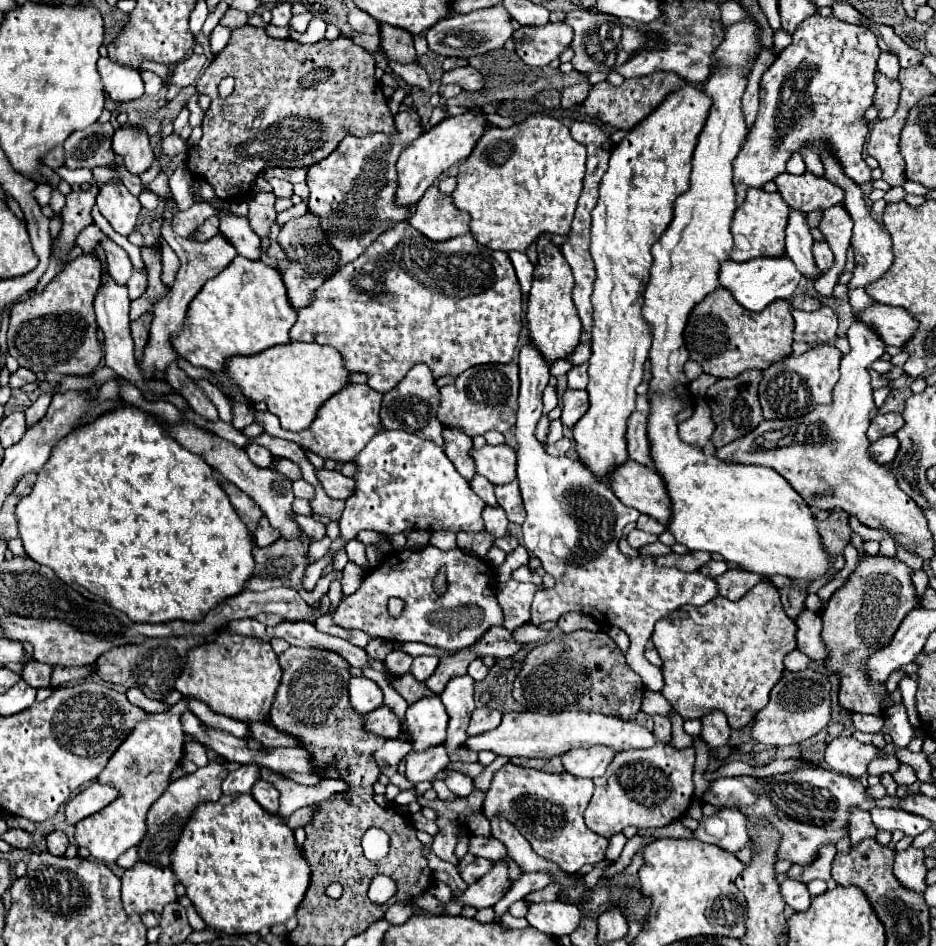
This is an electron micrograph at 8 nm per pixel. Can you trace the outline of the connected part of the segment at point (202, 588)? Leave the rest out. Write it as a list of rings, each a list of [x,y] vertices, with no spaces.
[[[123,405],[117,407],[97,421],[83,425],[79,429],[73,429],[59,445],[55,445],[49,461],[37,475],[37,483],[33,491],[19,501],[15,507],[15,515],[19,521],[19,537],[23,541],[25,553],[37,561],[39,565],[47,565],[53,569],[53,573],[65,581],[67,585],[75,587],[86,599],[95,602],[107,603],[113,609],[125,613],[135,623],[169,623],[169,621],[203,621],[203,617],[215,609],[221,601],[239,595],[245,589],[245,583],[251,579],[253,573],[253,537],[247,531],[245,523],[235,513],[227,493],[221,489],[219,481],[215,479],[213,469],[203,461],[203,457],[189,453],[183,449],[175,439],[167,433],[167,429],[149,413],[133,407]]]

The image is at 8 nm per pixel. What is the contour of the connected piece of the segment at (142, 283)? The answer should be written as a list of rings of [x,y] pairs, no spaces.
[[[133,269],[133,275],[131,279],[127,281],[127,287],[129,287],[129,297],[131,299],[137,299],[145,293],[147,289],[147,271],[137,271]]]

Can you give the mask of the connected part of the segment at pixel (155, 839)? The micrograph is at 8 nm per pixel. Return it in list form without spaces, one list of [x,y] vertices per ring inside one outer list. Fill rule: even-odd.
[[[209,761],[209,765],[197,769],[195,773],[173,781],[147,813],[147,837],[143,837],[143,841],[139,843],[139,861],[159,865],[159,867],[169,867],[171,865],[169,855],[171,855],[171,851],[179,839],[179,833],[181,833],[185,821],[189,819],[191,811],[199,803],[217,801],[221,797],[221,781],[225,777],[227,777],[225,767],[217,761]]]

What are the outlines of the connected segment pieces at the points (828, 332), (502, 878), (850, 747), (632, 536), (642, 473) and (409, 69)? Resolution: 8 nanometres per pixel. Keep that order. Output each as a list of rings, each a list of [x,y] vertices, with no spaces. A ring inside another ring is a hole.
[[[821,307],[813,313],[793,309],[795,341],[831,343],[837,337],[837,317],[831,307]]]
[[[495,861],[491,873],[485,873],[479,881],[469,885],[465,893],[455,895],[455,901],[447,903],[445,909],[449,915],[459,915],[463,907],[475,907],[475,909],[493,907],[509,889],[511,889],[511,877],[507,873],[507,863]]]
[[[837,737],[825,749],[827,765],[843,775],[861,777],[867,773],[867,765],[877,757],[880,748],[857,741],[855,737]]]
[[[633,529],[633,531],[627,535],[627,541],[629,541],[631,547],[641,549],[643,545],[649,545],[649,543],[657,541],[657,535],[651,535],[651,533],[645,533],[645,531],[639,531],[639,529]]]
[[[629,459],[627,465],[621,465],[621,469],[611,473],[609,487],[621,503],[667,525],[671,517],[671,501],[665,483],[655,469]]]
[[[387,59],[389,67],[393,69],[395,75],[401,75],[401,79],[407,83],[407,85],[419,85],[421,89],[429,89],[429,75],[425,73],[423,67],[419,67],[417,63],[411,63],[411,65],[403,65],[403,63],[395,63],[391,59]]]

